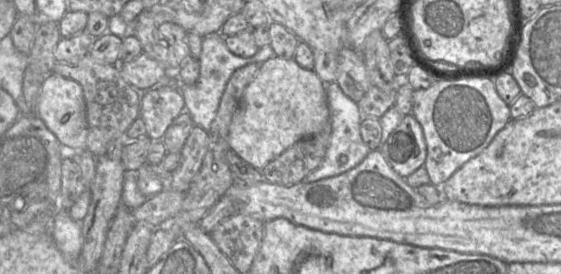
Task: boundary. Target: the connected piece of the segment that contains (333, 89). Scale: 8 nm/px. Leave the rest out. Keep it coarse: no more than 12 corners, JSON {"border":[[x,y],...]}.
{"border":[[326,84],[330,142],[306,183],[345,173],[371,151],[357,103]]}

